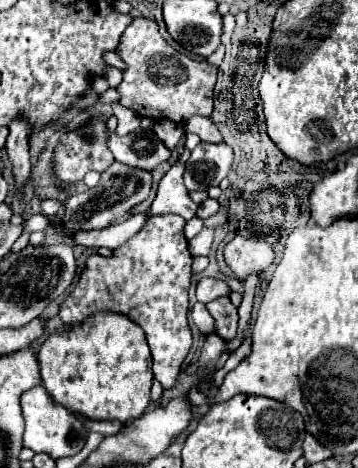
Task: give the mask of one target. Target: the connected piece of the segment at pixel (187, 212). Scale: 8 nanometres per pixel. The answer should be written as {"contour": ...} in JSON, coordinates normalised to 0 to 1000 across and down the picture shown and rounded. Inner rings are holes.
{"contour":[[[508,331],[508,340],[475,357],[475,365],[458,374],[458,382],[441,395],[436,408],[436,425],[419,438],[413,455],[425,459],[503,459],[514,468],[536,468],[547,459],[547,434],[531,425],[525,404],[514,400],[508,387],[508,357],[520,348],[520,331]]]}

